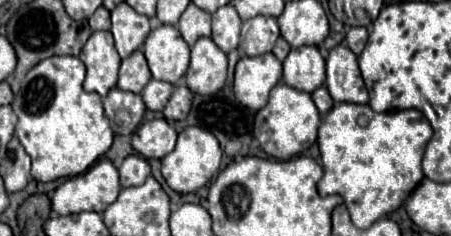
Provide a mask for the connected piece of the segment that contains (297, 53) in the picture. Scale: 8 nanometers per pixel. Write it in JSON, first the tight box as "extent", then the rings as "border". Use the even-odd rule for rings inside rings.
{"extent":[283,46,325,92],"border":[[[317,46],[291,48],[283,60],[283,82],[295,90],[313,92],[325,84],[325,58]]]}

